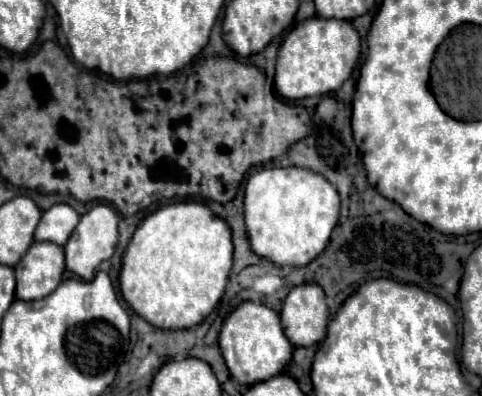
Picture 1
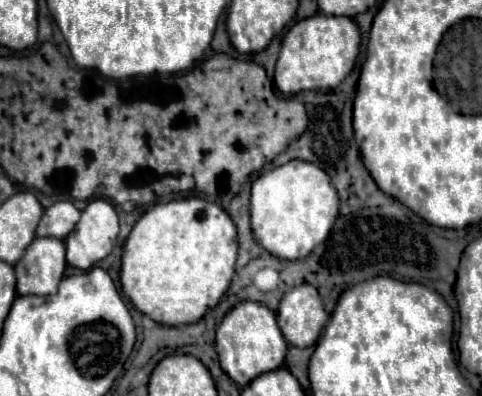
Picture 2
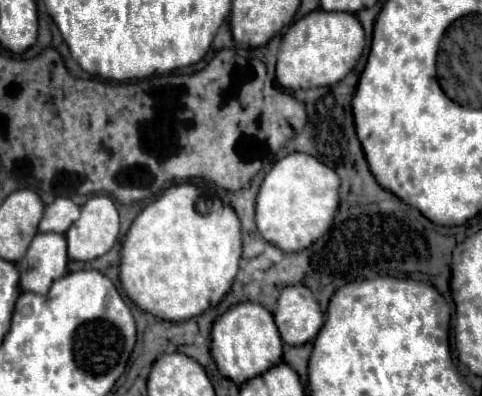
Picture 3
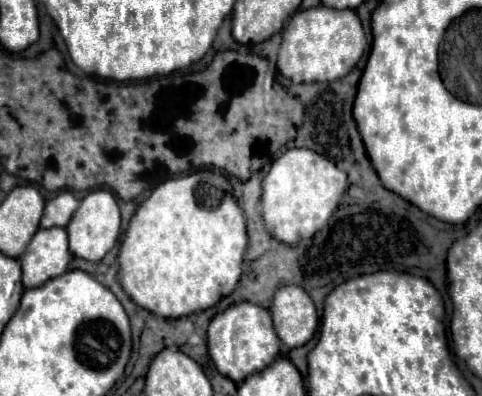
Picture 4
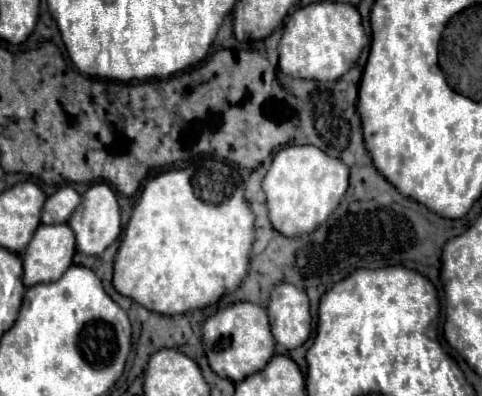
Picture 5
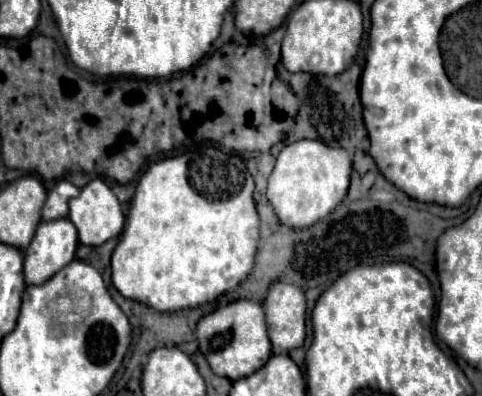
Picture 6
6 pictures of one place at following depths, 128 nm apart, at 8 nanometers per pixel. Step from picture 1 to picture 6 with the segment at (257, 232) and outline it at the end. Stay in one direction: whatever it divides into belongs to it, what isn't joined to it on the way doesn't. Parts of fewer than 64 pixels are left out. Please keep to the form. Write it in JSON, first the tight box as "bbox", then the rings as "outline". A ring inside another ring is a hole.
{"bbox":[266,140,352,228],"outline":[[[298,140],[282,148],[276,166],[268,178],[266,196],[282,224],[290,228],[308,228],[324,220],[348,194],[352,158],[344,148],[330,148],[320,140]]]}

